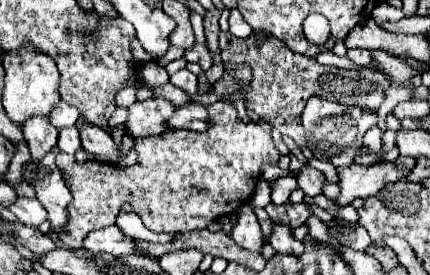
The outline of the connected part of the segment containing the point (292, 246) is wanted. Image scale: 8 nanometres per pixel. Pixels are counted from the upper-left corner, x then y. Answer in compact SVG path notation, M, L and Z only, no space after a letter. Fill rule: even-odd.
M274 224L274 230L268 242L276 252L282 252L282 254L299 256L304 252L303 243L294 238L292 228L286 224Z

